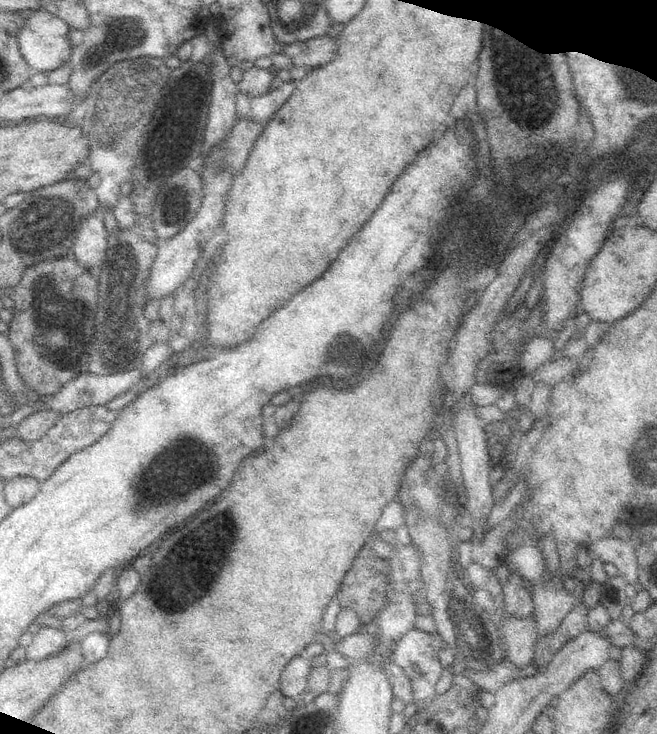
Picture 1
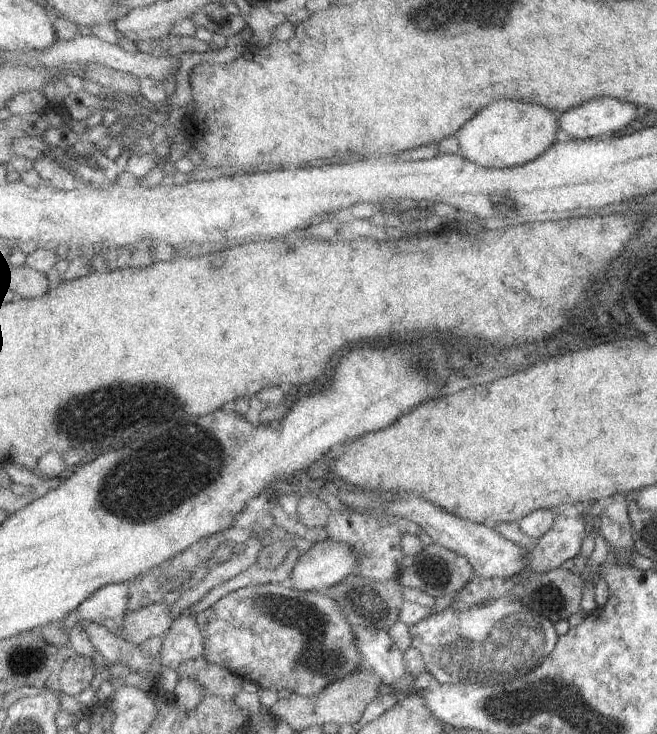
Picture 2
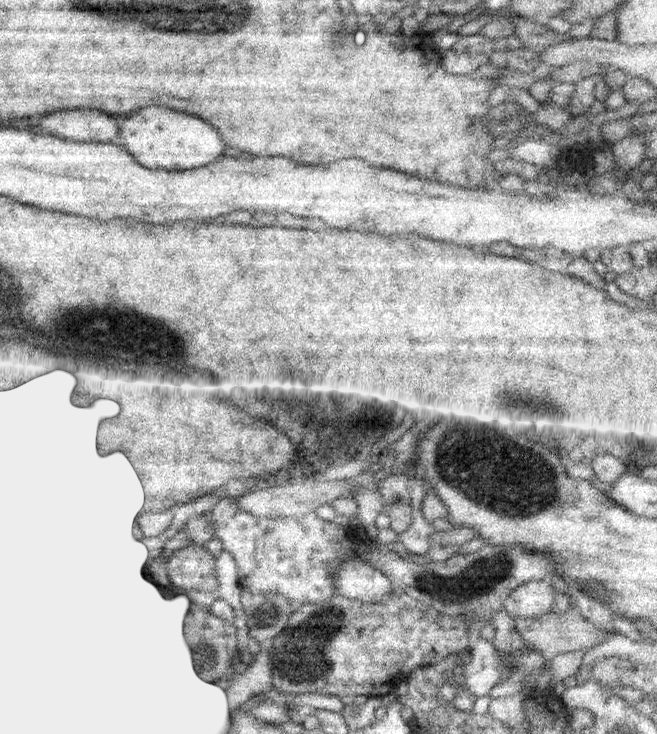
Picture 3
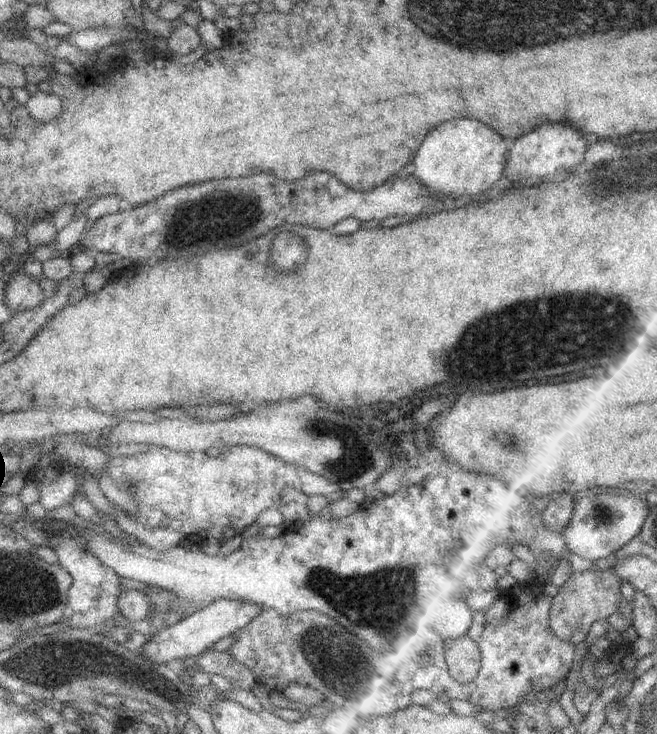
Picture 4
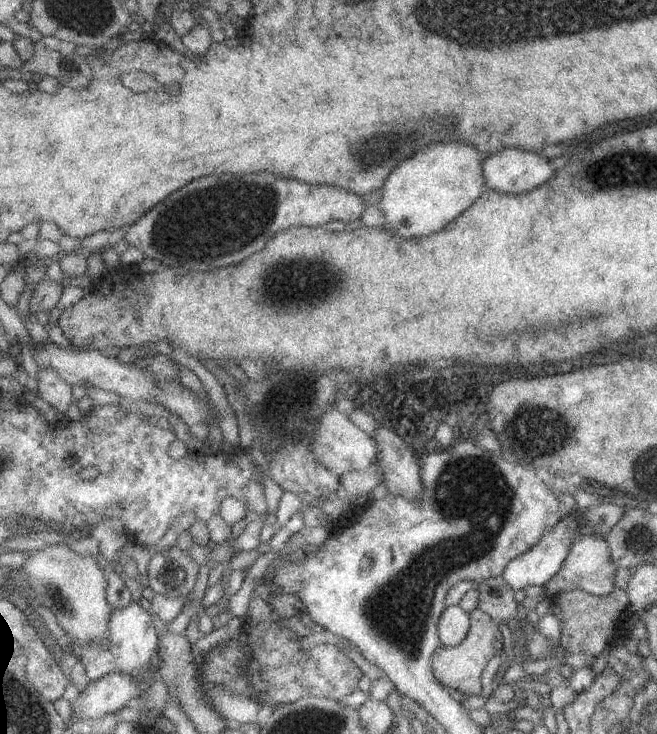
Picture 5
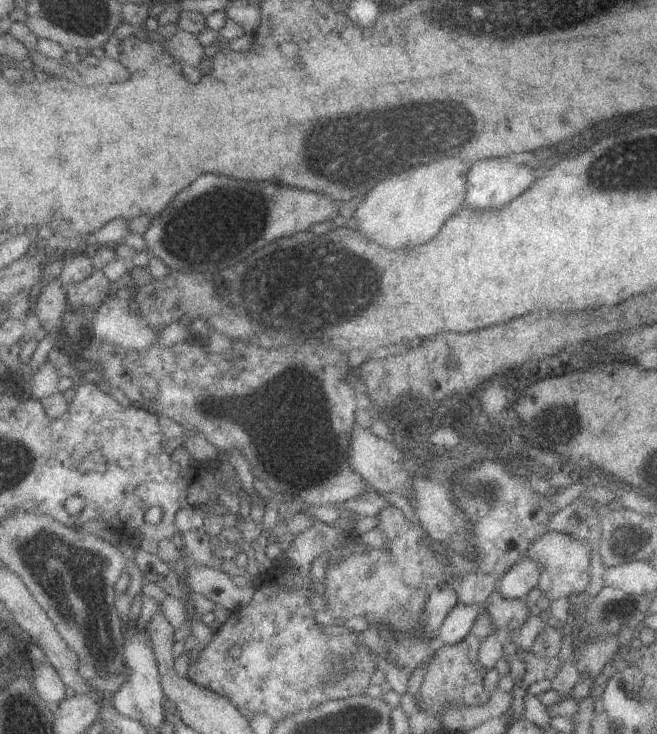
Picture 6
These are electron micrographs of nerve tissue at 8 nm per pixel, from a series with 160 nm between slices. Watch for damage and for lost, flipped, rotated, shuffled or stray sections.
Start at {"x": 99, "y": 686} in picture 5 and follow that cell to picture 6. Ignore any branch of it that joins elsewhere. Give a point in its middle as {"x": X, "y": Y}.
{"x": 75, "y": 716}

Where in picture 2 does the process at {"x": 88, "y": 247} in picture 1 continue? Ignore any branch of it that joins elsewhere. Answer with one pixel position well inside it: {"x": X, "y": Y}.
{"x": 605, "y": 689}

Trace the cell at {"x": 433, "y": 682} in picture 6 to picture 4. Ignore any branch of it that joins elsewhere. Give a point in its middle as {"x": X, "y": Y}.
{"x": 462, "y": 654}

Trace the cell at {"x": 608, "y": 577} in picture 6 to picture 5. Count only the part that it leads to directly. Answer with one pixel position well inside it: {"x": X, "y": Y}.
{"x": 649, "y": 584}

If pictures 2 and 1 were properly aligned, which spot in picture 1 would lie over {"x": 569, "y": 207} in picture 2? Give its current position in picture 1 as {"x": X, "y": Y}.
{"x": 566, "y": 203}

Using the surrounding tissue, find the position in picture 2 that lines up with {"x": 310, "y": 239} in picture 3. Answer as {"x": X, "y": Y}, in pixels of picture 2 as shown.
{"x": 351, "y": 238}

